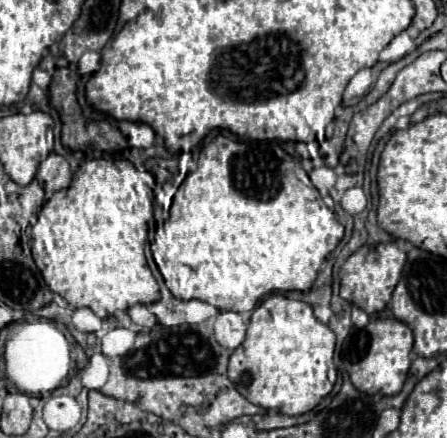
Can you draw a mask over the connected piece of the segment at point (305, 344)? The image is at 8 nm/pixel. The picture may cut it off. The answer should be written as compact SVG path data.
M271 294L253 310L247 336L229 358L229 378L251 404L299 416L313 410L333 390L338 374L333 361L335 343L331 328L313 316L309 304Z

